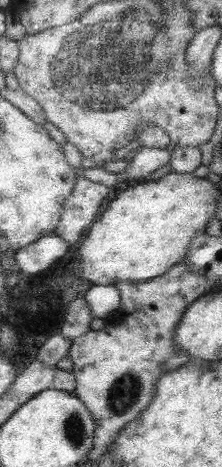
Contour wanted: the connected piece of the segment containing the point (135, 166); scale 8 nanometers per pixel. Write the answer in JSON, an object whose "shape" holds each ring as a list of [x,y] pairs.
{"shape":[[[151,147],[139,148],[130,158],[129,168],[118,174],[120,181],[123,182],[127,178],[132,180],[146,179],[153,172],[161,170],[163,166],[172,164],[173,153],[167,149],[158,149]]]}

